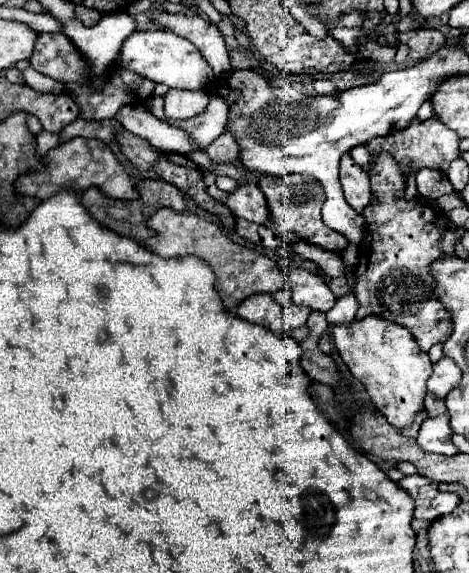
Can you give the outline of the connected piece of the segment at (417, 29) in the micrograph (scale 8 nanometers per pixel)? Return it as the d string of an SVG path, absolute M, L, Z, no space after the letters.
M412 16L400 18L400 42L410 48L410 56L414 62L430 58L444 46L446 36L440 30L420 26Z

